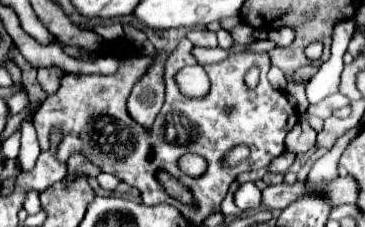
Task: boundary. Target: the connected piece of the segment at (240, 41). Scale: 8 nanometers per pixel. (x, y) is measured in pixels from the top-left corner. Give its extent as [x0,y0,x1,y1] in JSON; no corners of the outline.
[231,22,255,46]

